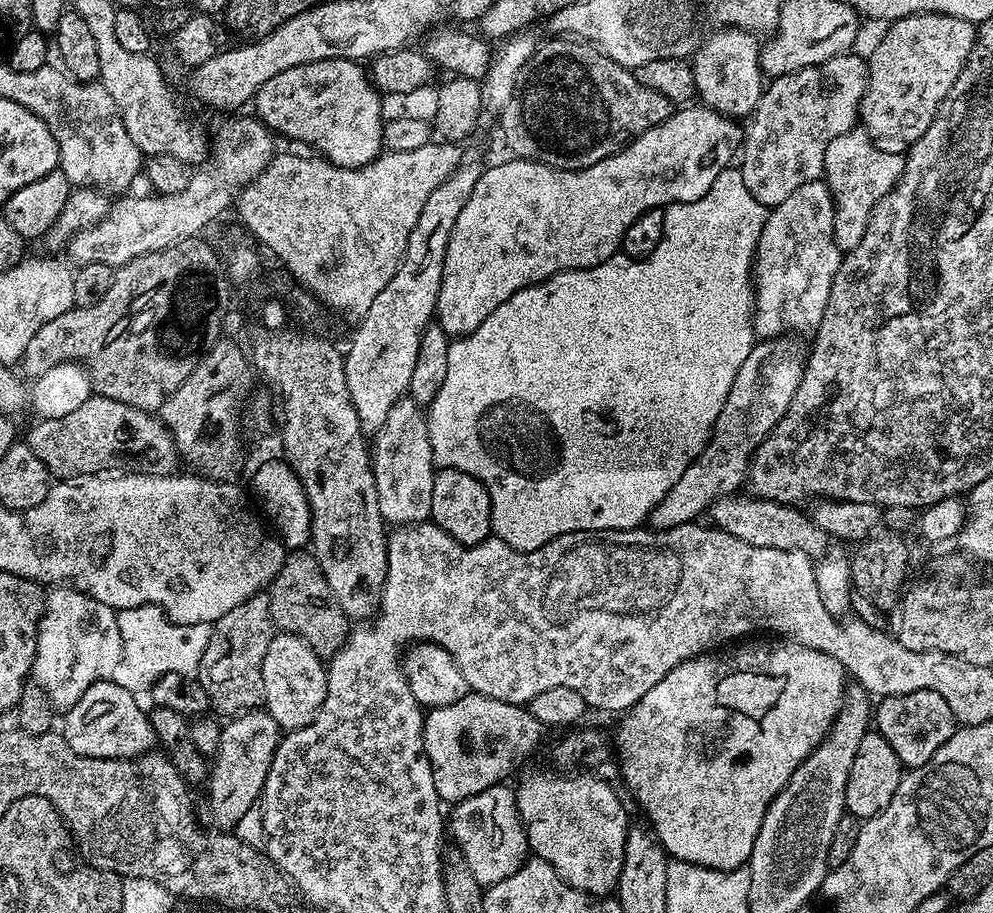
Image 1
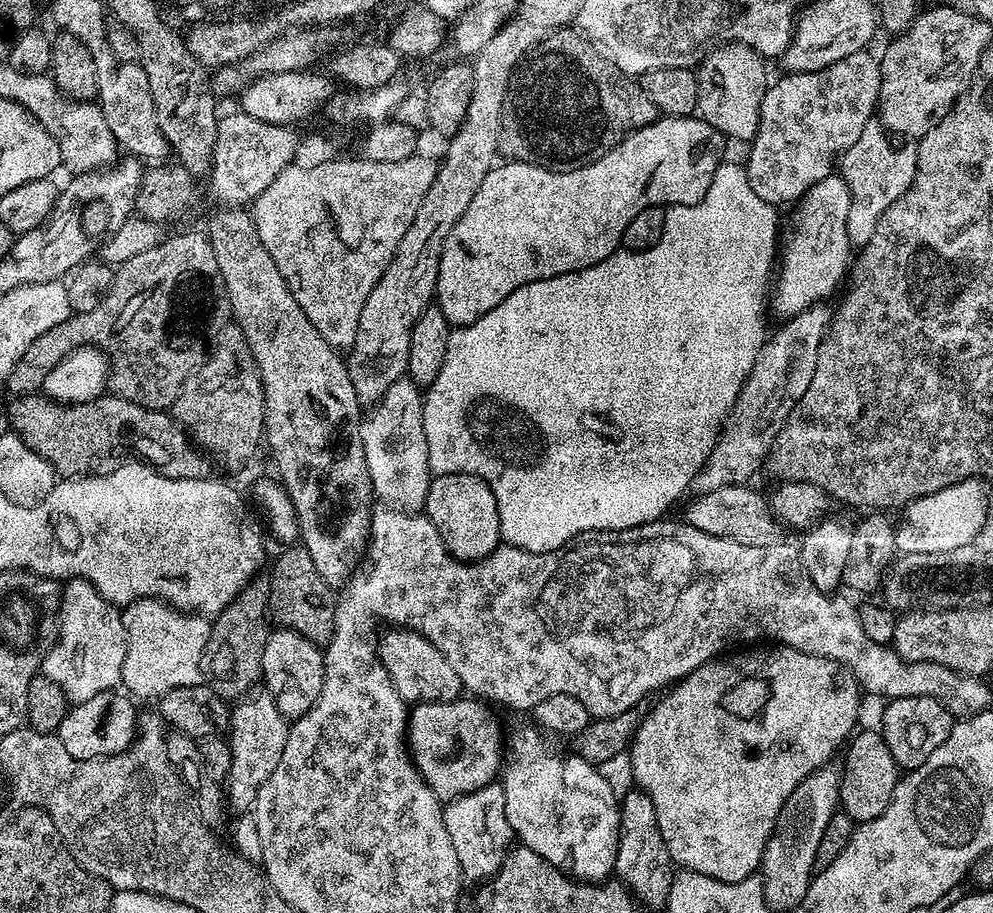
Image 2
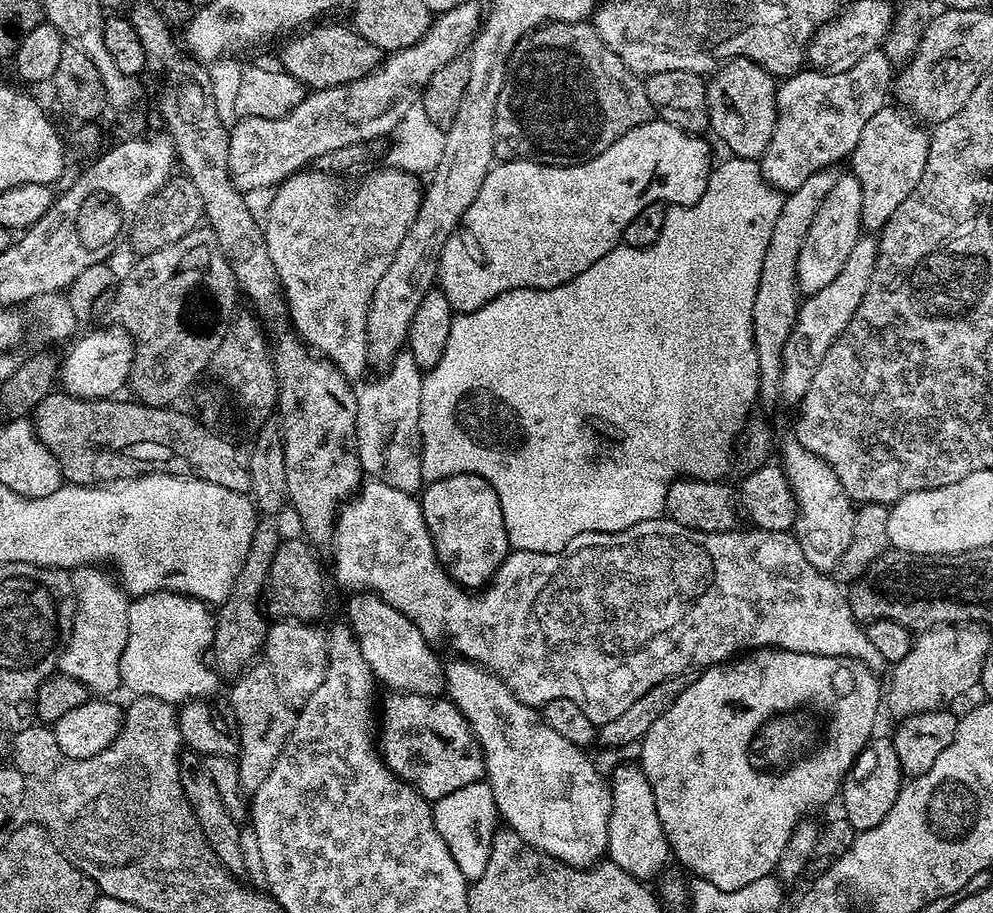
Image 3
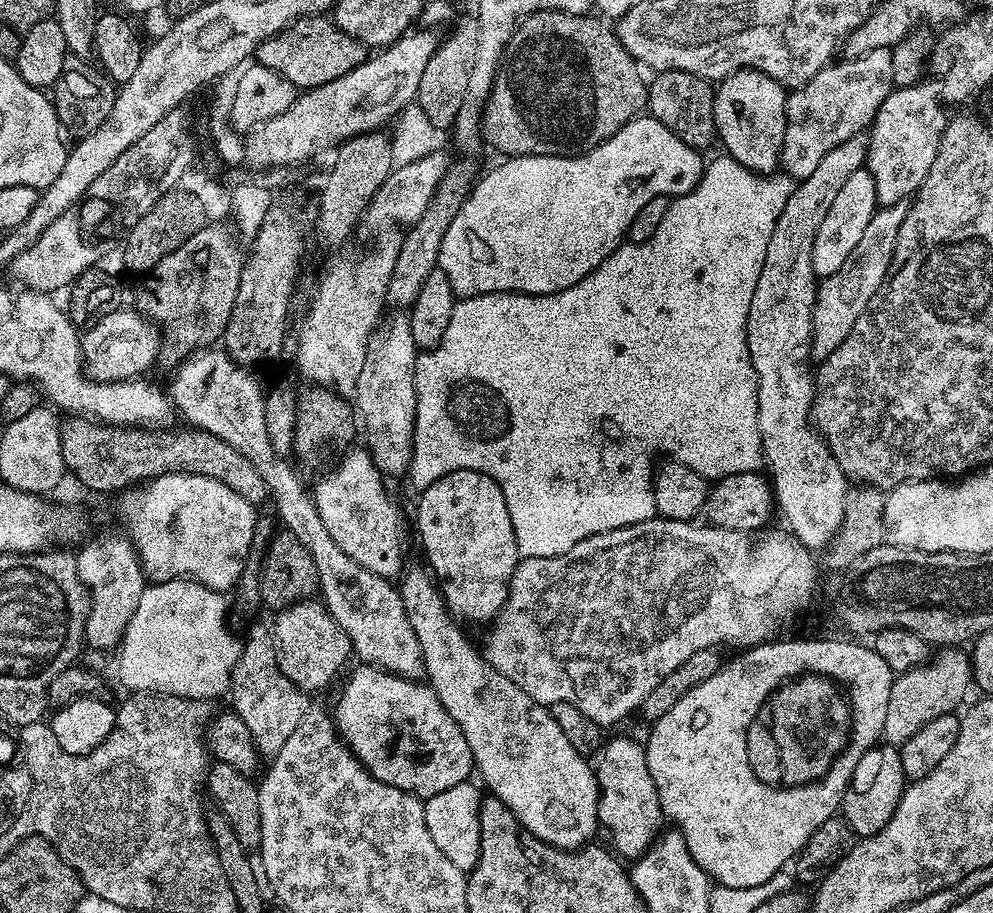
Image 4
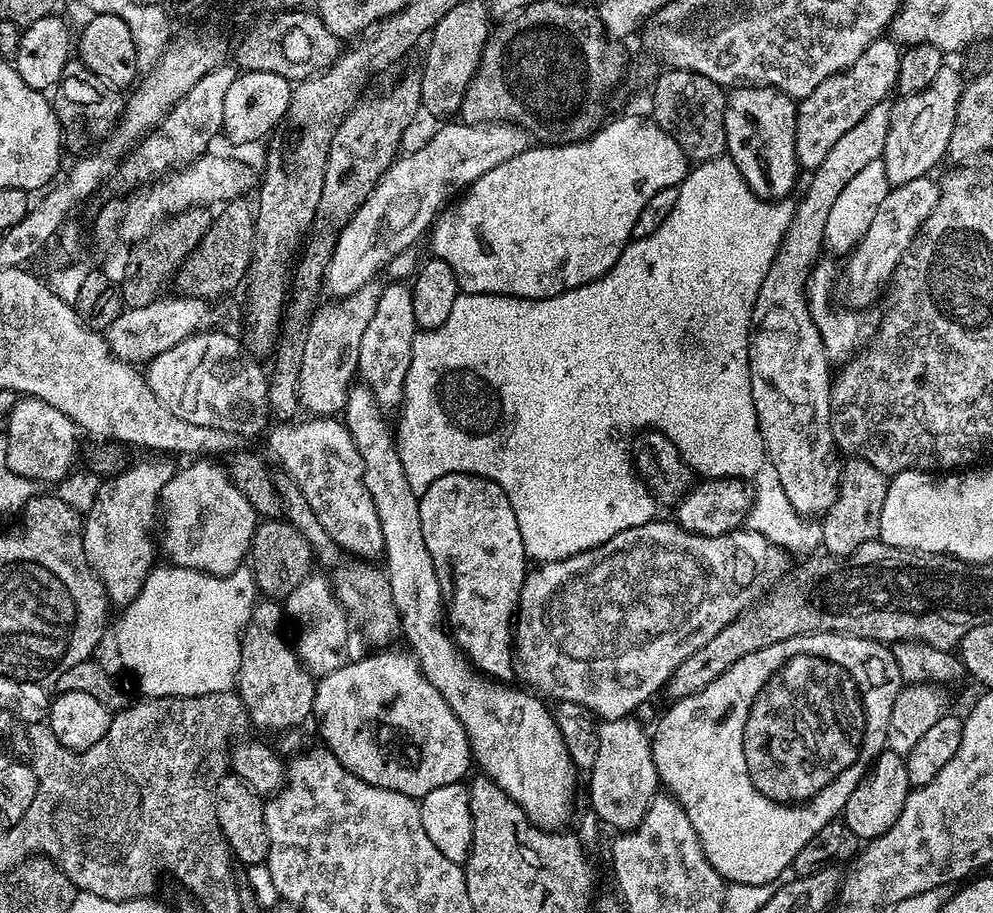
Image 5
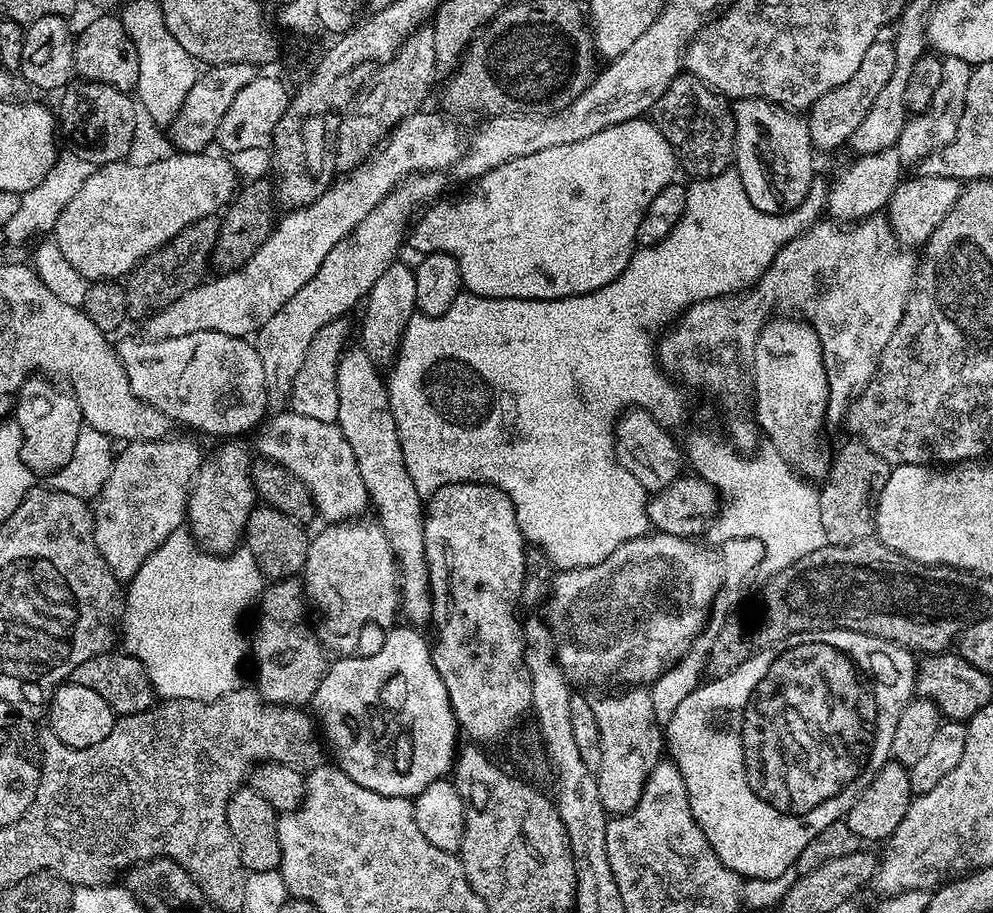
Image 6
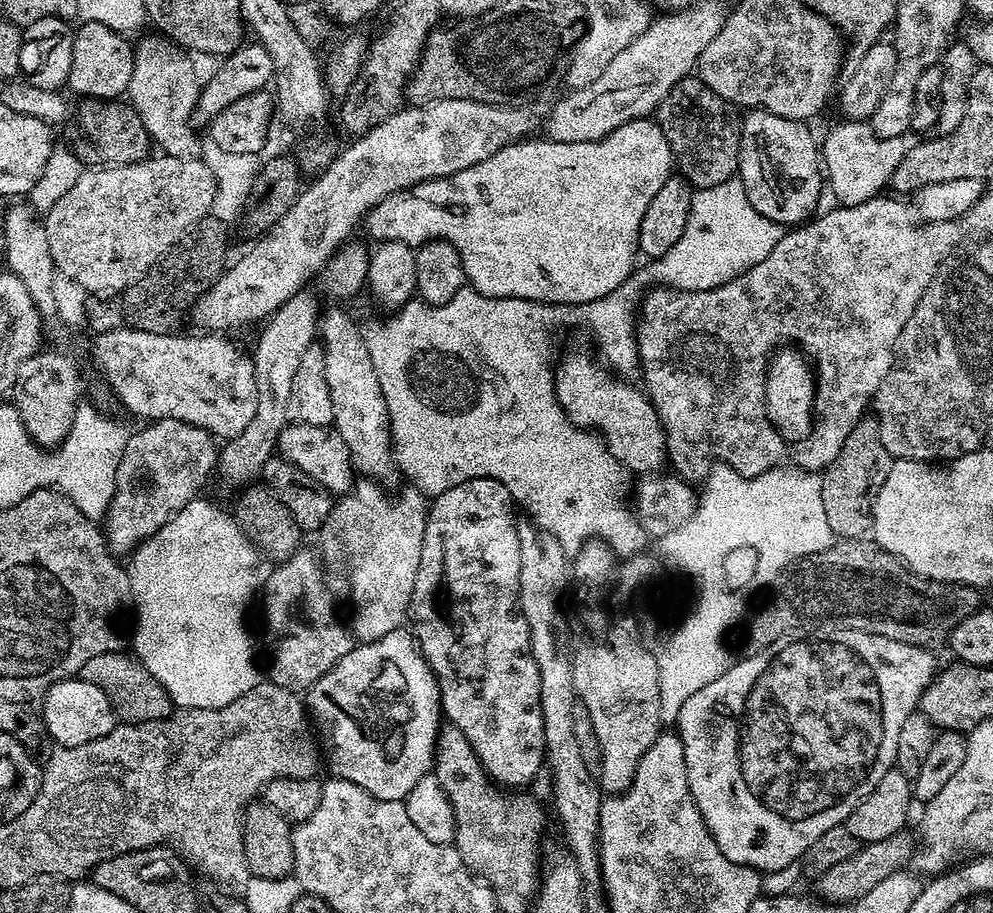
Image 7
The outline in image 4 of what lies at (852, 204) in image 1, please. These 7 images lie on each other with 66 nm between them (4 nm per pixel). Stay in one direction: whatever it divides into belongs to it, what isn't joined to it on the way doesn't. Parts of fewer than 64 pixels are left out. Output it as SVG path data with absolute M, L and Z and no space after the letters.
M919 82L911 87L894 87L872 120L867 133L866 169L873 176L877 205L907 201L920 191L922 182L930 174L930 166L934 166L949 117L944 116L941 89L932 84Z

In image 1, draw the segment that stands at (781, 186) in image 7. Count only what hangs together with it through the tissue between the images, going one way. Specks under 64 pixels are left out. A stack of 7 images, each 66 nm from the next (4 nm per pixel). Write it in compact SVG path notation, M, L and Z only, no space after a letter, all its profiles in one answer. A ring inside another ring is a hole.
M725 27L721 36L709 35L691 57L692 73L696 90L707 107L729 118L751 117L762 93L760 70L761 45L757 37L742 28ZM757 40L757 44L756 44Z

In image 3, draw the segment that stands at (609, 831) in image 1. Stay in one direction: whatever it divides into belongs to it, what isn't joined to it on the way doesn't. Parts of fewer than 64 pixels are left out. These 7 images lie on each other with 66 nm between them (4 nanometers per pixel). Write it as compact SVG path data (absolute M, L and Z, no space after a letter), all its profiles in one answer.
M452 658L456 660L447 661L444 664L444 686L446 689L447 699L451 700L452 705L461 712L466 718L466 722L472 728L472 733L475 734L476 740L480 743L480 749L484 755L484 770L488 785L492 787L494 794L494 802L496 803L496 811L499 819L504 820L511 831L517 832L523 840L530 846L534 846L539 852L550 854L554 859L561 860L564 864L569 864L575 868L590 868L593 867L607 853L607 822L608 815L611 812L611 794L609 785L600 777L600 772L594 765L588 761L589 753L583 748L574 746L574 742L569 742L566 738L562 738L562 734L557 734L554 730L550 730L550 726L546 726L543 722L541 713L537 711L531 704L523 704L515 694L507 688L488 669L480 667L478 664L473 664L472 661L463 658Z

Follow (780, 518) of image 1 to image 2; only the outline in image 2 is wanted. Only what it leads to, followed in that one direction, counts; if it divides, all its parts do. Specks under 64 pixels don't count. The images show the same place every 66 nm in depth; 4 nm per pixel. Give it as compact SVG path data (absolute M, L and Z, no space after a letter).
M735 484L724 486L722 490L701 492L696 501L685 510L683 519L690 526L702 530L706 534L714 534L722 538L737 540L750 546L766 546L777 543L781 525L762 497L752 489L752 486Z

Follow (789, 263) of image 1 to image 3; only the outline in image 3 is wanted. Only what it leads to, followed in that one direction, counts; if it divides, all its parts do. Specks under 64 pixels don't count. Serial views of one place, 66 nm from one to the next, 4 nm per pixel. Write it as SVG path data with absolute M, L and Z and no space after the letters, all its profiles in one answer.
M846 172L844 176L839 175L834 189L830 190L823 199L822 206L818 208L810 230L807 231L806 241L802 244L796 271L796 280L799 282L801 293L812 295L827 283L834 282L835 275L850 258L850 253L862 234L861 212L861 184L850 172Z

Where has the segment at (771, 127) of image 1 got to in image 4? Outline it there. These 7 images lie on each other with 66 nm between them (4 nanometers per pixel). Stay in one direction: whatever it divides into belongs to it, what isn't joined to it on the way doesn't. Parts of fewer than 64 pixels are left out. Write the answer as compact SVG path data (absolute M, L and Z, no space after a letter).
M878 47L868 54L842 60L840 64L833 63L819 71L803 88L793 89L787 100L787 128L780 151L780 168L791 176L793 181L810 178L810 174L814 174L814 169L818 167L818 162L822 162L822 158L826 158L826 154L830 154L834 146L861 135L871 125L877 110L894 87L891 49Z

